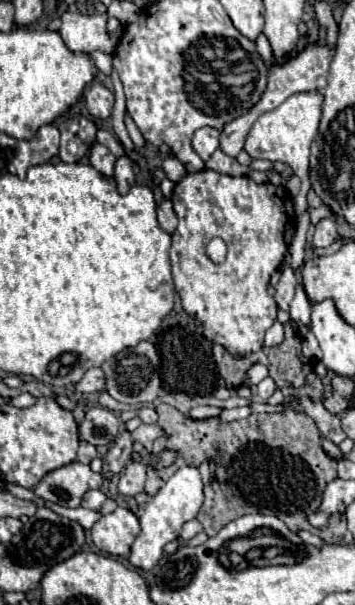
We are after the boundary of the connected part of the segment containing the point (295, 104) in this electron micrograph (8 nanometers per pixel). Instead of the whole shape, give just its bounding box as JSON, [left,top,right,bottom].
[244,92,324,214]

